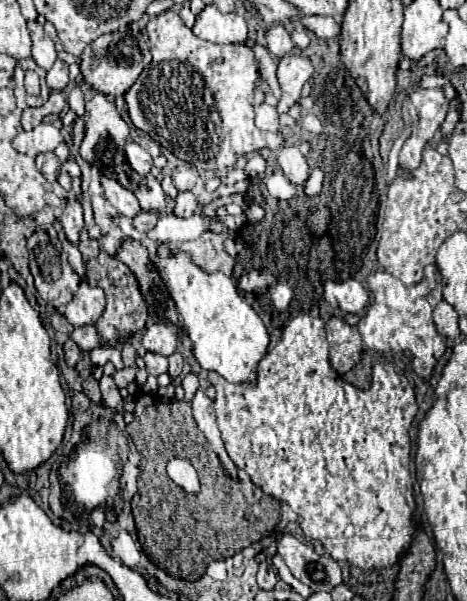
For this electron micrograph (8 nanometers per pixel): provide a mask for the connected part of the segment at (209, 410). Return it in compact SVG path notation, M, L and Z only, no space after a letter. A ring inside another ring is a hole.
M198 388L194 400L192 400L192 412L194 412L194 420L198 424L198 428L204 432L206 440L210 442L212 450L220 456L222 466L226 468L226 472L236 478L236 466L232 464L232 460L228 458L222 438L220 438L220 430L216 426L216 416L214 416L214 400L210 400L206 396L206 388Z

